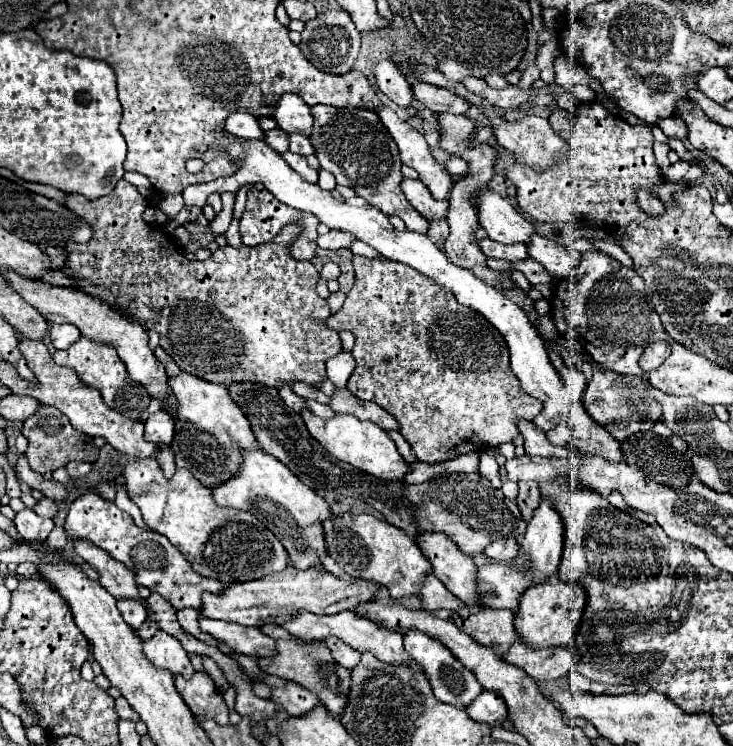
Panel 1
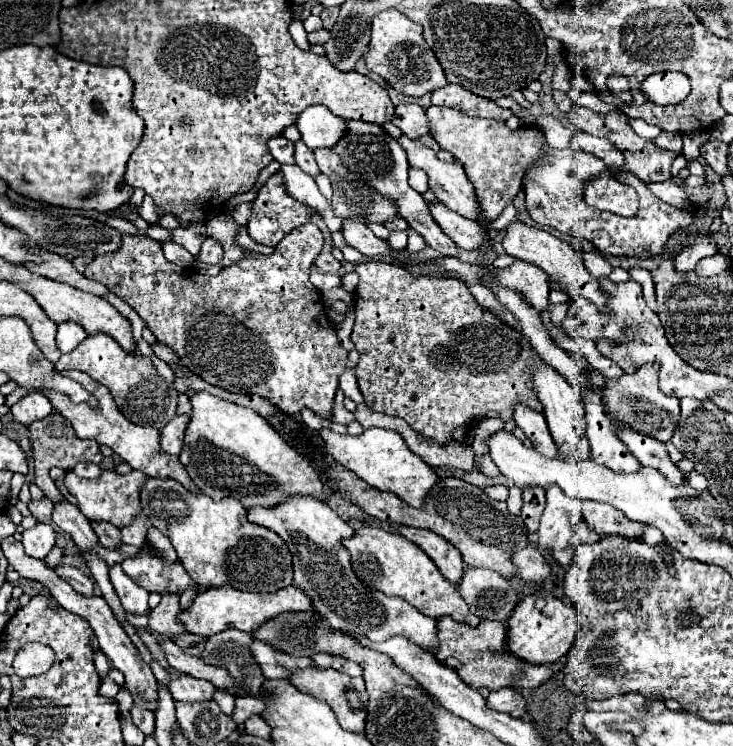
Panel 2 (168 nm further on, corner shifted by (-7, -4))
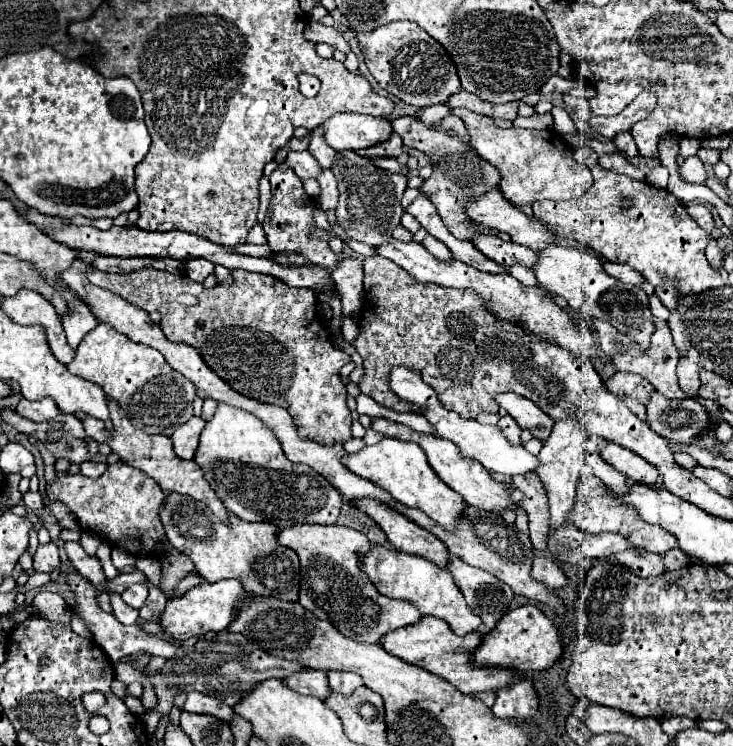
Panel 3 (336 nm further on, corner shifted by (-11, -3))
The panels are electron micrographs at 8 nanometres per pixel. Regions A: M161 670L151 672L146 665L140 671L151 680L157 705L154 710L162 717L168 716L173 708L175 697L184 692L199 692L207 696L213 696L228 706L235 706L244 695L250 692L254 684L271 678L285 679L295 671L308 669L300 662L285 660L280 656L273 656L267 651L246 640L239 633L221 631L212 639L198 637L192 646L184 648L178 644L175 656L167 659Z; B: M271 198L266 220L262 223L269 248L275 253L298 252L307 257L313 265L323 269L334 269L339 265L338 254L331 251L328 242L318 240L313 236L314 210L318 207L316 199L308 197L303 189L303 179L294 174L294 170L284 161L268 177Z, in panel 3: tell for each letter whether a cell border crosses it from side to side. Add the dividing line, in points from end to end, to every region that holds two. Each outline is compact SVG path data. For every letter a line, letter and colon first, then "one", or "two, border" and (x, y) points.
A: one
B: one

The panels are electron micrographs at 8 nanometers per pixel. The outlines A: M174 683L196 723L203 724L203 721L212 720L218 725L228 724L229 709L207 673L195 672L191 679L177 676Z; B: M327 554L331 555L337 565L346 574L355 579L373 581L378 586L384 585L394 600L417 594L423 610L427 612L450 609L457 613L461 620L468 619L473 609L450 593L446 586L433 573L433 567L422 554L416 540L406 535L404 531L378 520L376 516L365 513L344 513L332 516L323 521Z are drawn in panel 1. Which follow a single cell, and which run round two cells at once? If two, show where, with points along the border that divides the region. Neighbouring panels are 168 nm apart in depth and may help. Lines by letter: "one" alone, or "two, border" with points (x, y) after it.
A: one
B: one

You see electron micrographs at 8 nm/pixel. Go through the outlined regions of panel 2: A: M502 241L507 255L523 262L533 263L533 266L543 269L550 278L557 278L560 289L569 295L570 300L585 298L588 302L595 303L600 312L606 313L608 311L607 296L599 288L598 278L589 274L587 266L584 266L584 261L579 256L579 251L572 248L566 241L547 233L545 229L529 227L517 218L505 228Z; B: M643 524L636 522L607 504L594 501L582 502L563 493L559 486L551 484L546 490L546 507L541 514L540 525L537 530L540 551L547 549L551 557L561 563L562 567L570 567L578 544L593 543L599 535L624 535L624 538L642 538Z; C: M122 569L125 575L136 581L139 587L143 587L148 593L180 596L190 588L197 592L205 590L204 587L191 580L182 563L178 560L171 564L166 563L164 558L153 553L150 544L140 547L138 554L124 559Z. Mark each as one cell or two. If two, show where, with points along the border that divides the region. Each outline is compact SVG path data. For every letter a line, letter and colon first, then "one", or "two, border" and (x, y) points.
A: one
B: two, border (582, 502), (582, 519), (598, 535)
C: one

